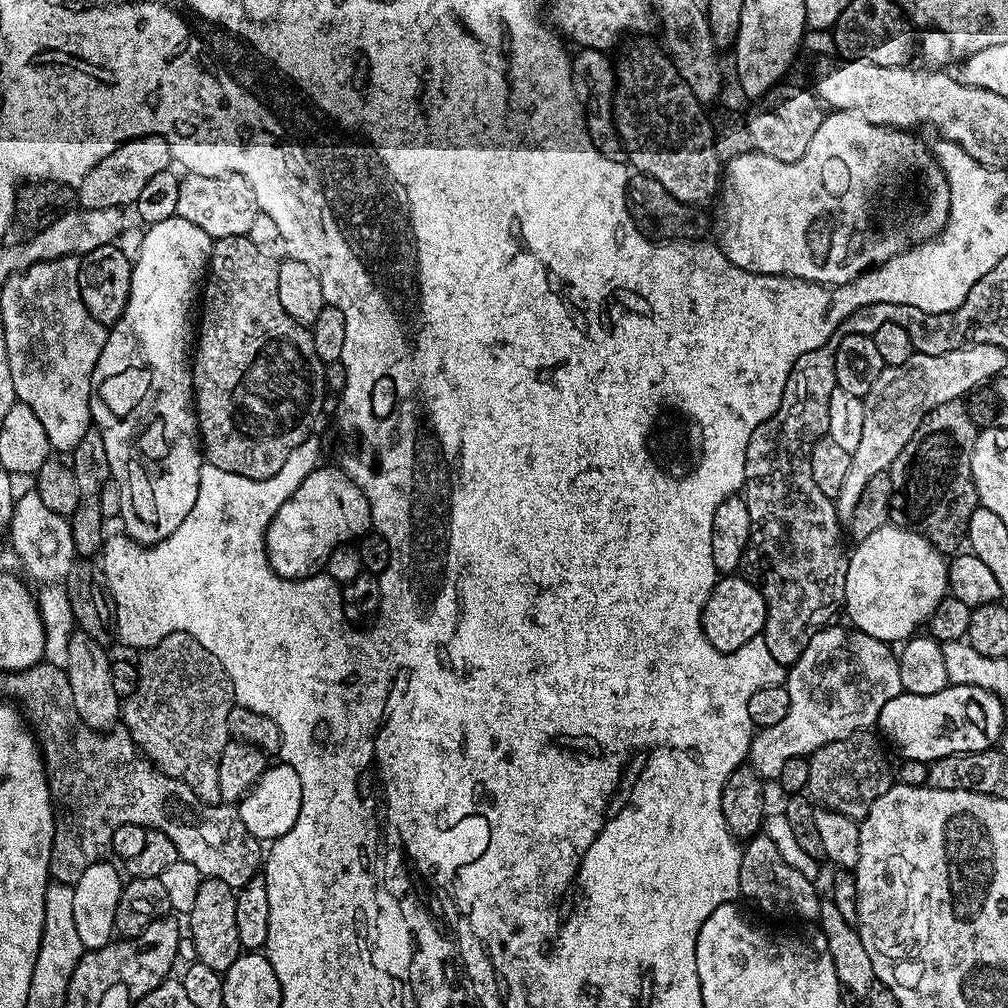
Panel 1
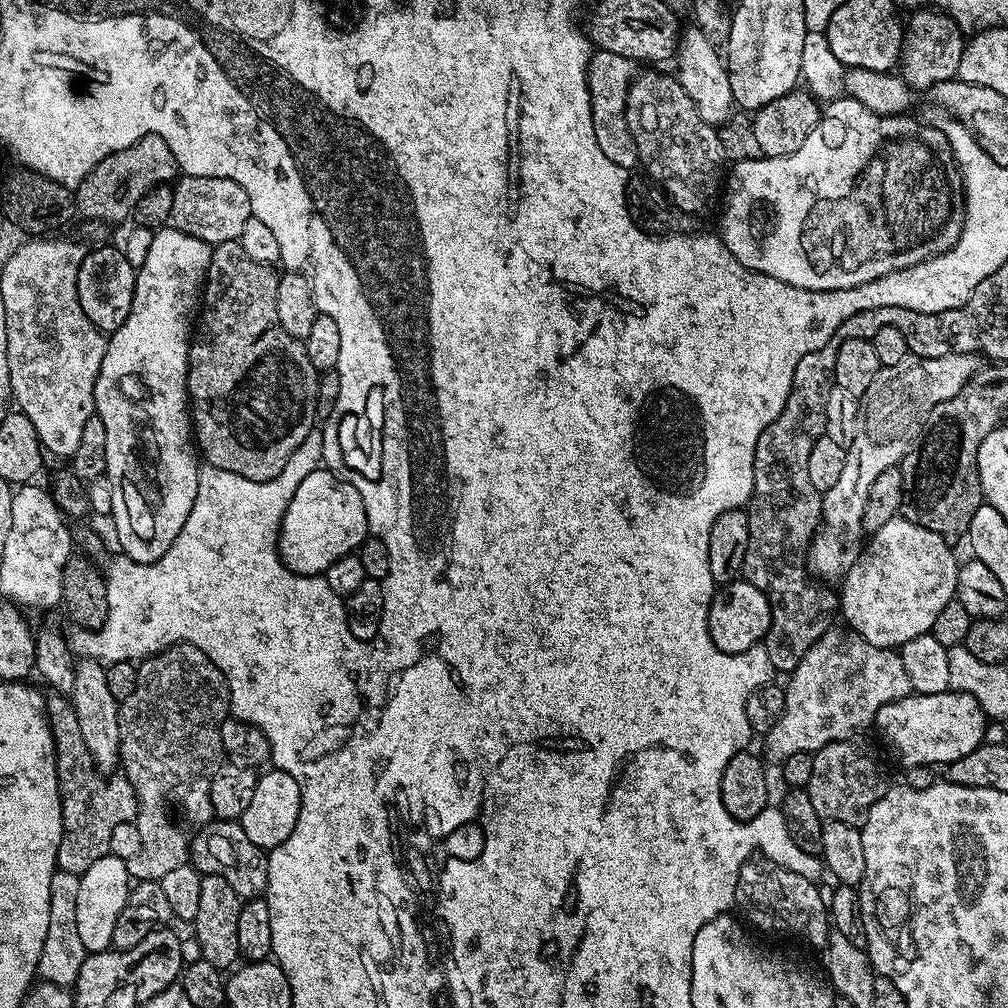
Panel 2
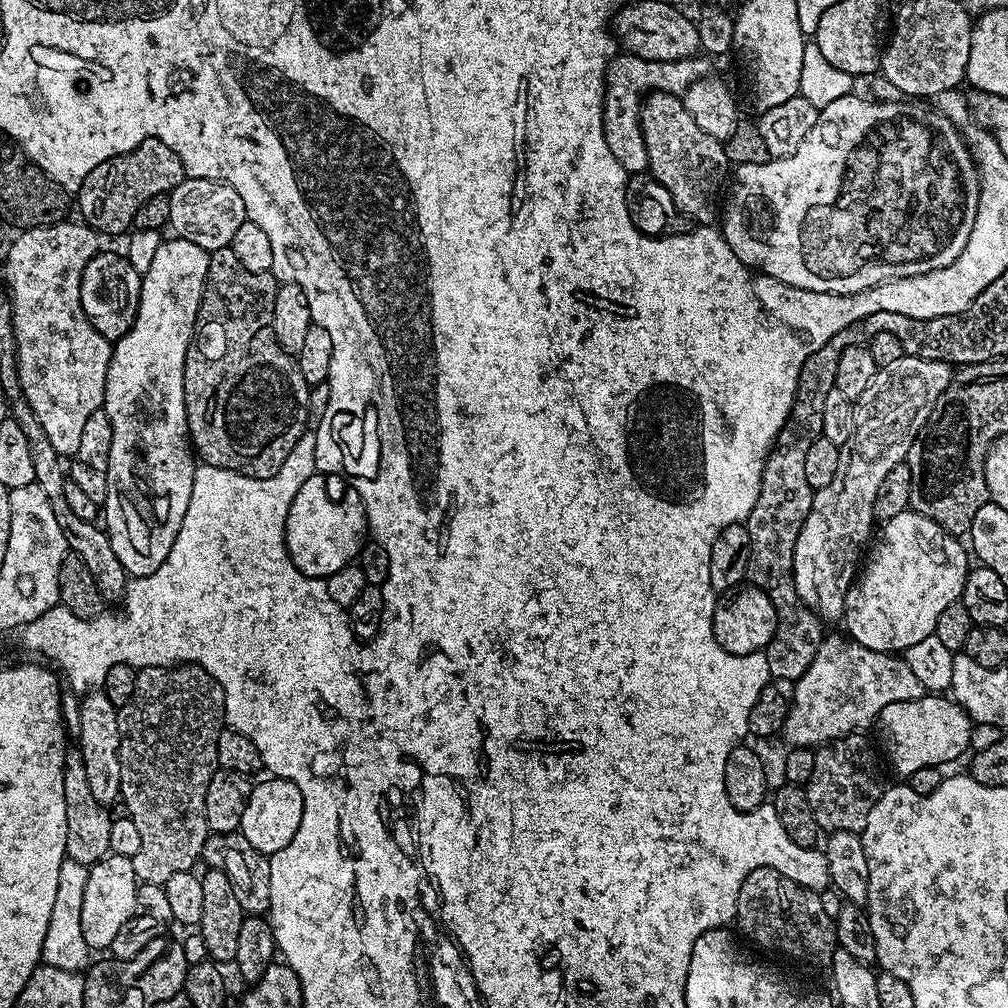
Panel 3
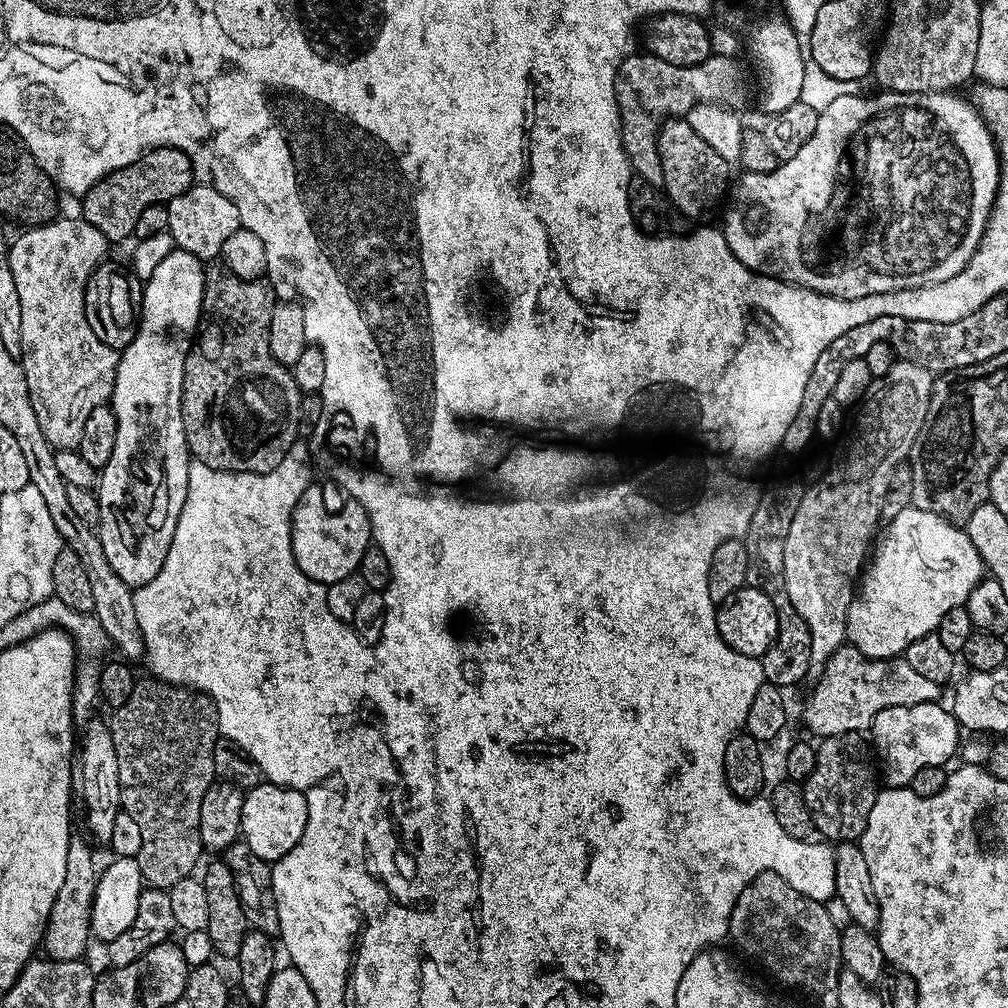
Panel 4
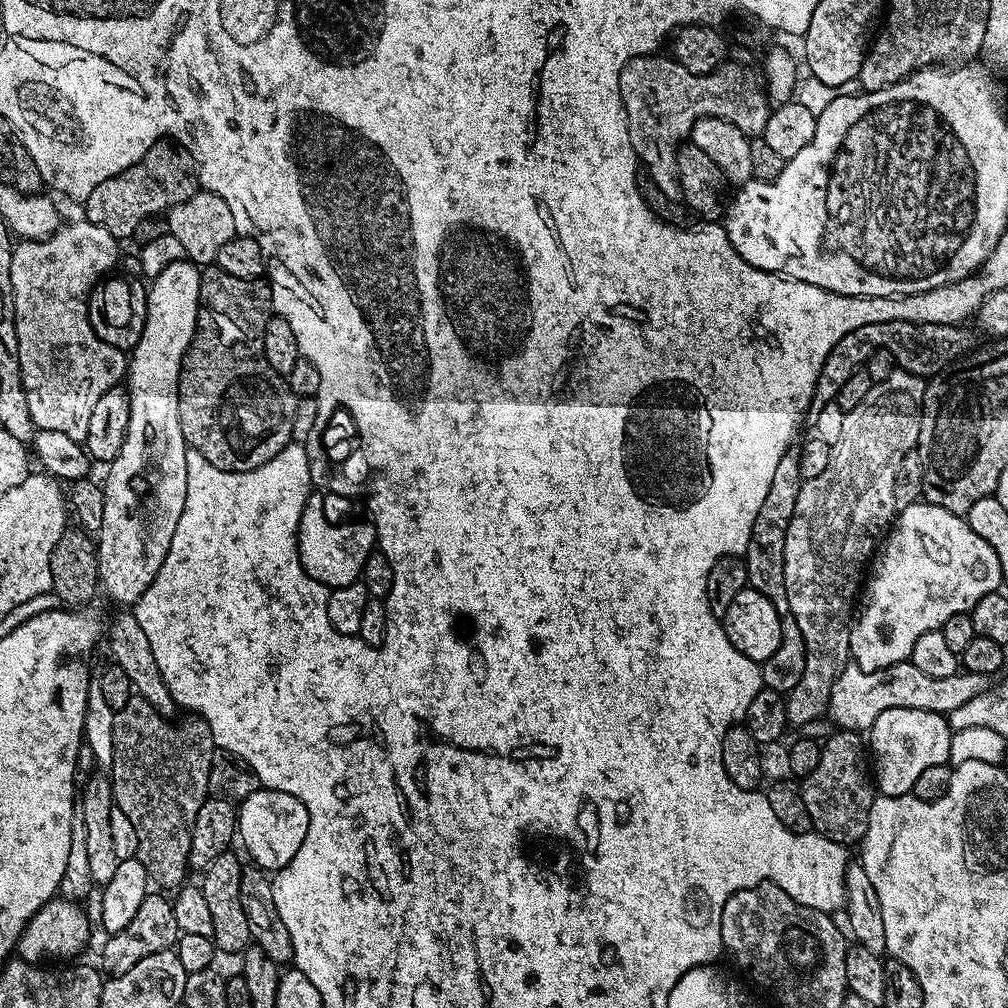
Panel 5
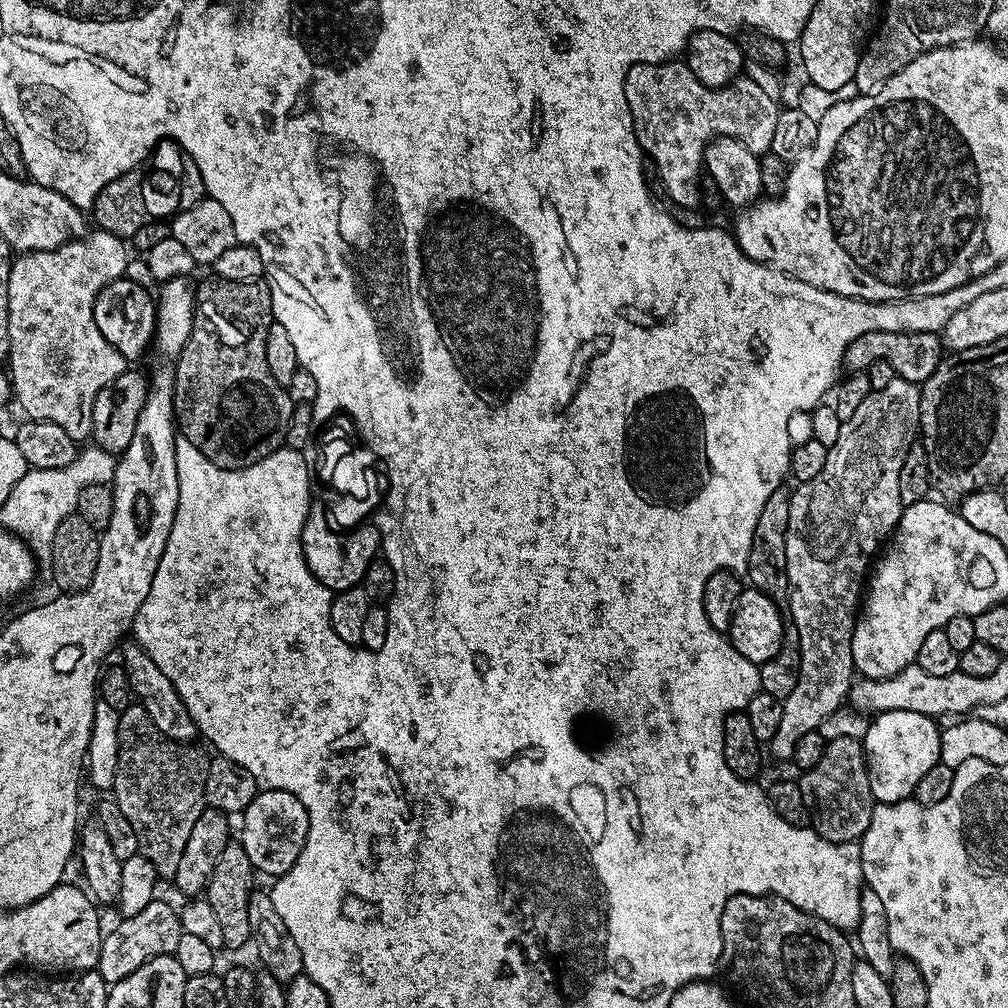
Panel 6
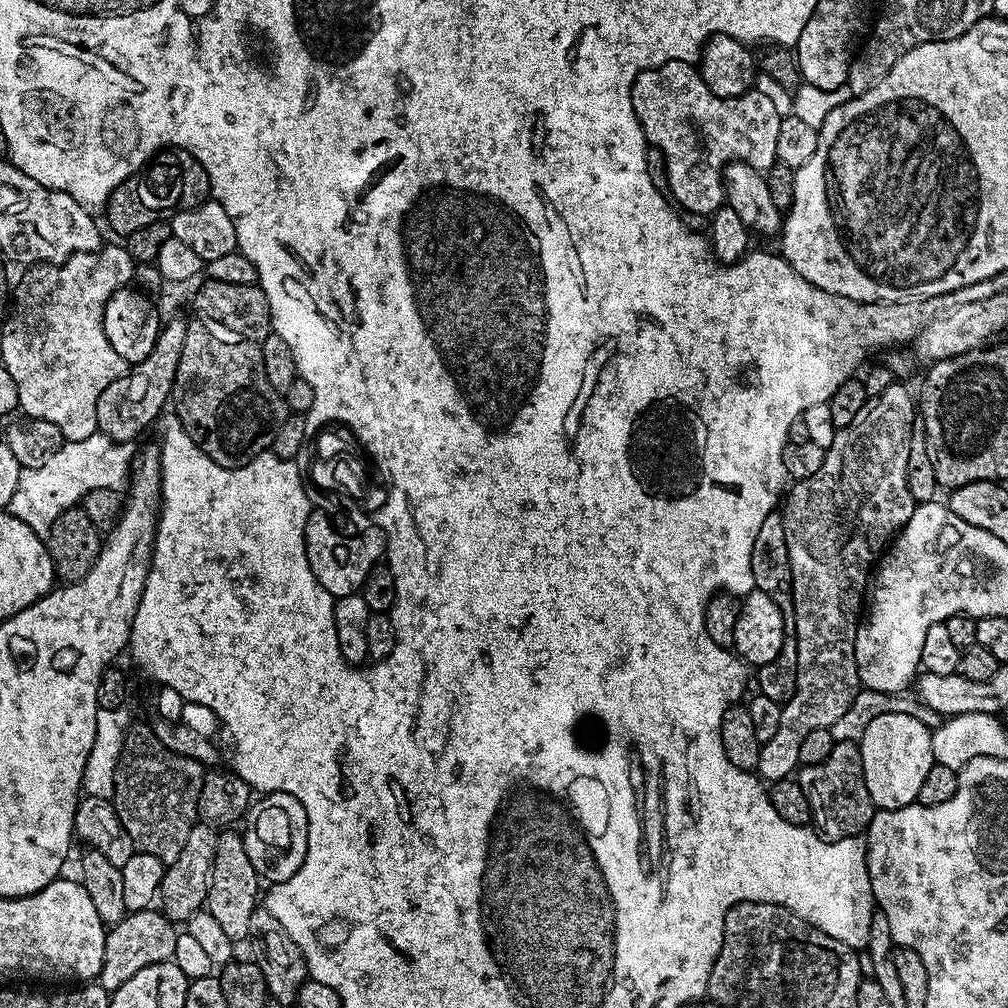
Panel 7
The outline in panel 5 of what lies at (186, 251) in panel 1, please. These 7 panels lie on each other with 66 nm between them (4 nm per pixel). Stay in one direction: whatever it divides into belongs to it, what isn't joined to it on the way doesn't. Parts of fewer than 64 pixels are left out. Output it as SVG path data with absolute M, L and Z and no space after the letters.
M185 258L172 262L162 274L151 281L147 289L148 313L142 338L130 349L126 391L130 402L130 422L126 426L126 442L118 450L118 458L107 465L108 477L102 480L106 507L102 510L102 530L98 534L98 559L100 562L99 587L120 606L135 605L137 600L154 582L174 530L178 530L178 518L182 518L182 506L186 506L186 454L189 446L182 434L182 422L178 422L178 378L186 350L196 333L196 315L200 313L201 269Z

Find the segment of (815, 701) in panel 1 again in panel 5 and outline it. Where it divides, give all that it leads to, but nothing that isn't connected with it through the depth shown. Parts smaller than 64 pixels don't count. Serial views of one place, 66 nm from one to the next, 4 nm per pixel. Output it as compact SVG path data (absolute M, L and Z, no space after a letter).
M850 662L834 682L827 715L832 716L837 729L863 733L871 729L872 723L878 718L878 714L882 714L882 710L909 708L947 714L958 710L958 706L970 702L970 698L982 694L988 687L989 677L973 672L961 671L950 678L930 678L930 674L922 674L922 670L918 670L918 666L910 662L892 664L888 668L873 672L862 670Z

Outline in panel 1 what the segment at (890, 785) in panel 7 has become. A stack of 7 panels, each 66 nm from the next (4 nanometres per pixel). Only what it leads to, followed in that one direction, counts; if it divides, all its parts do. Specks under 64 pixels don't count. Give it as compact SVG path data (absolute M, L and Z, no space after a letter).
M949 684L938 694L902 691L882 706L878 728L885 737L892 736L905 760L931 762L959 752L986 752L1004 732L1004 704L1001 697L978 686Z

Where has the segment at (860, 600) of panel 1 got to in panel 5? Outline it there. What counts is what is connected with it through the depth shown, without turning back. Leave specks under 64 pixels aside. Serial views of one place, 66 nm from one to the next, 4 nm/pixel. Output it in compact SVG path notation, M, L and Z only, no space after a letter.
M917 502L899 509L879 556L880 565L873 570L872 577L870 572L866 580L868 597L864 600L864 609L861 612L859 609L850 634L851 663L867 672L905 663L912 655L914 642L918 642L922 634L939 630L946 618L954 614L971 613L974 605L986 598L986 594L997 591L1002 584L998 554L994 554L990 545L970 530L965 517L950 514L950 510L942 510L942 506Z

